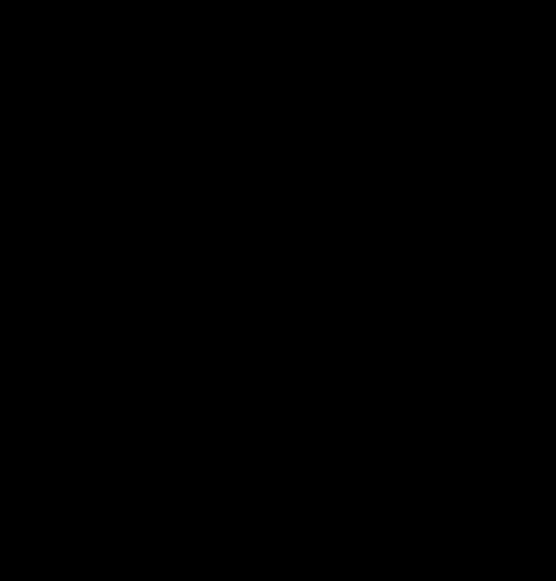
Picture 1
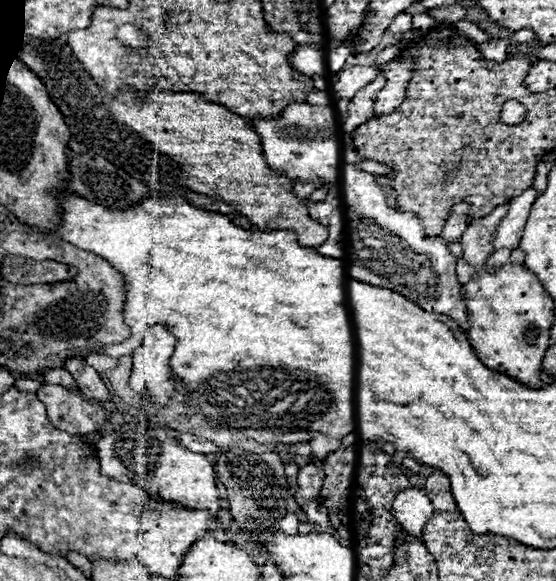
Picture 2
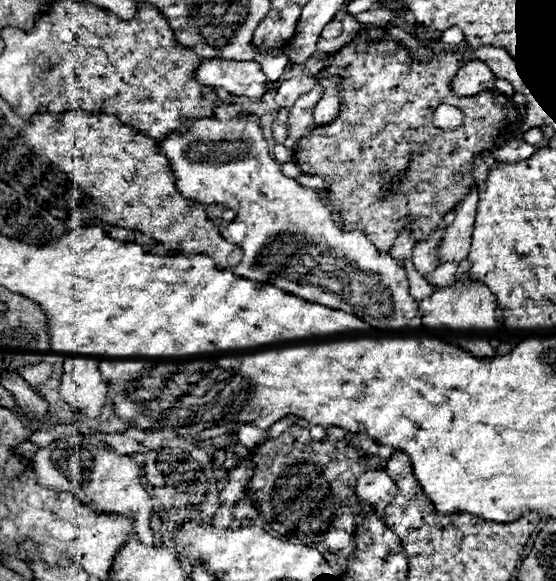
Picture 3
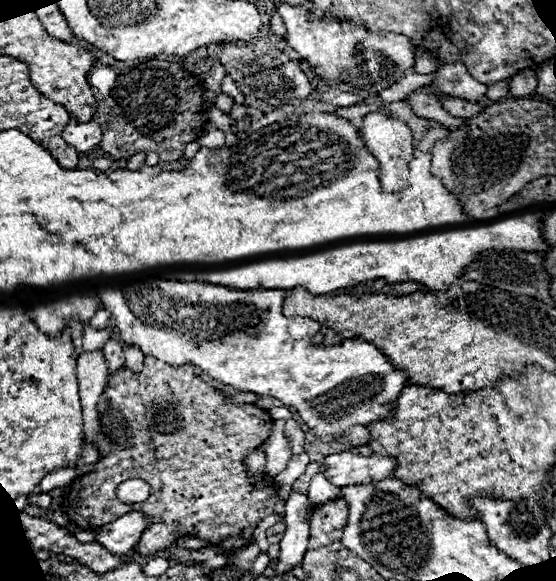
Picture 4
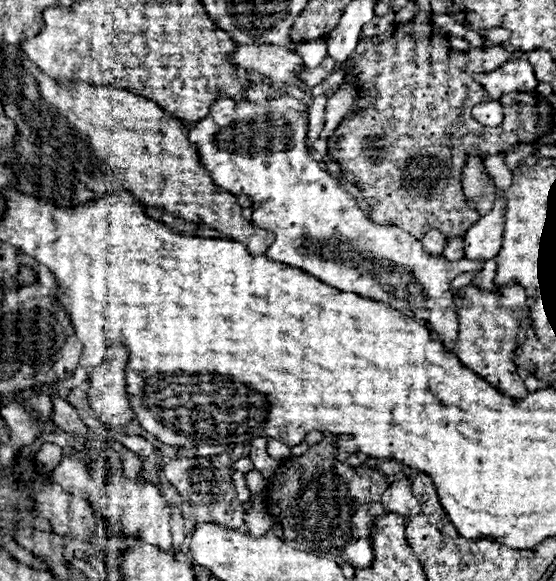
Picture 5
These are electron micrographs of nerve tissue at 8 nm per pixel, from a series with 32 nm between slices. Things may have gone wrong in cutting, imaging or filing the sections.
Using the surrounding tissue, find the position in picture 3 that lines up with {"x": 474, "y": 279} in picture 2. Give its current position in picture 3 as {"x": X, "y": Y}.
{"x": 426, "y": 293}

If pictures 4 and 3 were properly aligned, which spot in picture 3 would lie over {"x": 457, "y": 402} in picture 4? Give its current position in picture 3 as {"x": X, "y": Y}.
{"x": 110, "y": 103}

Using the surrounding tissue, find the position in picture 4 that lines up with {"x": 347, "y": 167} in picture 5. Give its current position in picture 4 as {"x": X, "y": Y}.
{"x": 240, "y": 402}

